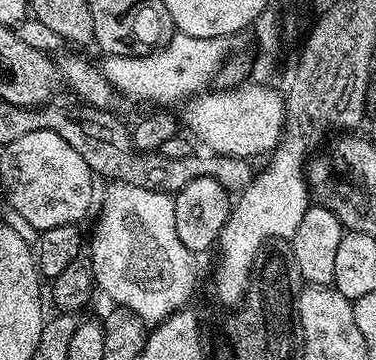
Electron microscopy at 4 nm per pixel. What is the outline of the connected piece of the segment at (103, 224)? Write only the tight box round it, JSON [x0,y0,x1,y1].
[87,181,197,324]

